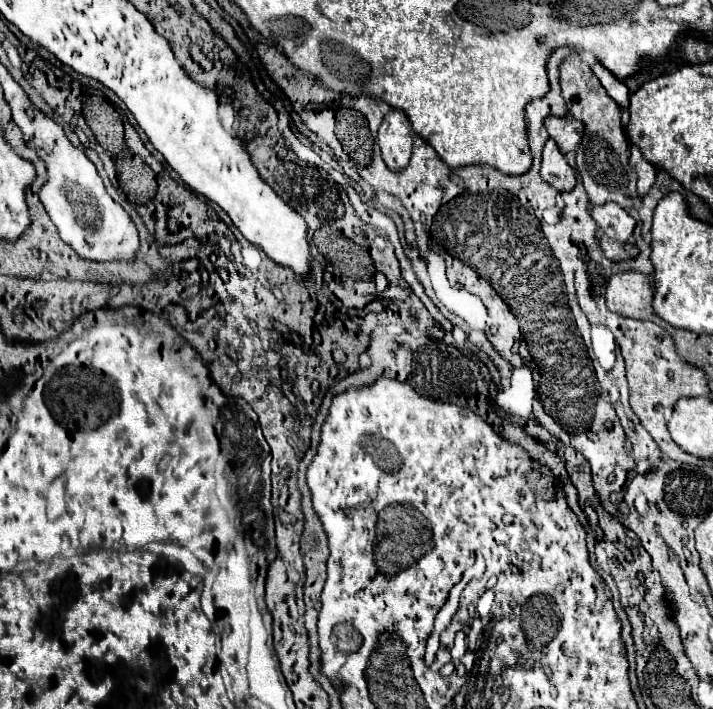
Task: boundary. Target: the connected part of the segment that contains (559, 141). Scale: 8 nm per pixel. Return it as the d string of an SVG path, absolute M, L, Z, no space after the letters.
M548 117L544 121L544 127L548 131L548 137L556 141L556 145L562 153L574 151L580 143L580 135L584 131L582 121L572 119L572 117Z

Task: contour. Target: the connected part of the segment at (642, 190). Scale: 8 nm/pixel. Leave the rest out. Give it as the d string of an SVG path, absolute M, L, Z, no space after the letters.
M632 147L632 151L630 151L630 165L632 165L632 171L638 175L638 199L642 199L654 185L656 167L650 165L636 147Z

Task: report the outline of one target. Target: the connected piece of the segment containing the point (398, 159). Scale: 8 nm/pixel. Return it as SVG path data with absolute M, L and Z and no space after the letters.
M392 109L380 129L378 129L378 145L382 151L382 159L392 171L406 169L412 155L412 131L406 115L402 111Z

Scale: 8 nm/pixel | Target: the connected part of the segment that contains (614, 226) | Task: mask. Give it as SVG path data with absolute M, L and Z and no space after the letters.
M616 203L608 205L590 205L588 207L590 217L598 223L600 231L616 241L628 241L632 237L632 231L636 227L636 221Z

